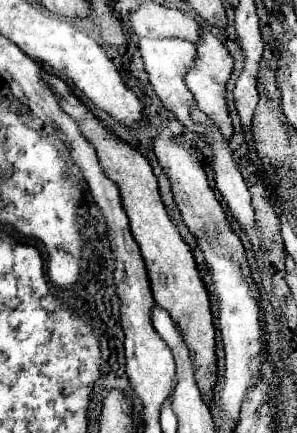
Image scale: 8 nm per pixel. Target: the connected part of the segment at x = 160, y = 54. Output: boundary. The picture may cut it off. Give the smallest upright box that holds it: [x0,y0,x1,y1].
[140,39,206,139]

